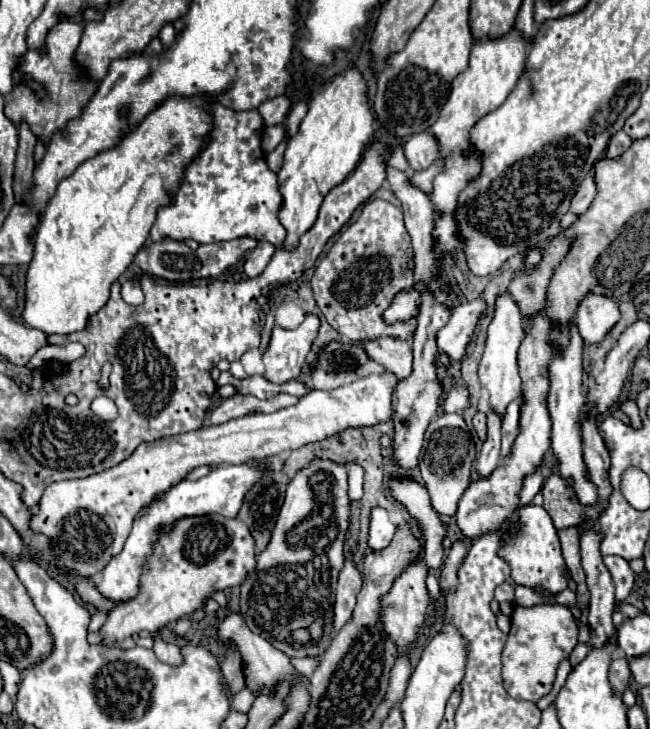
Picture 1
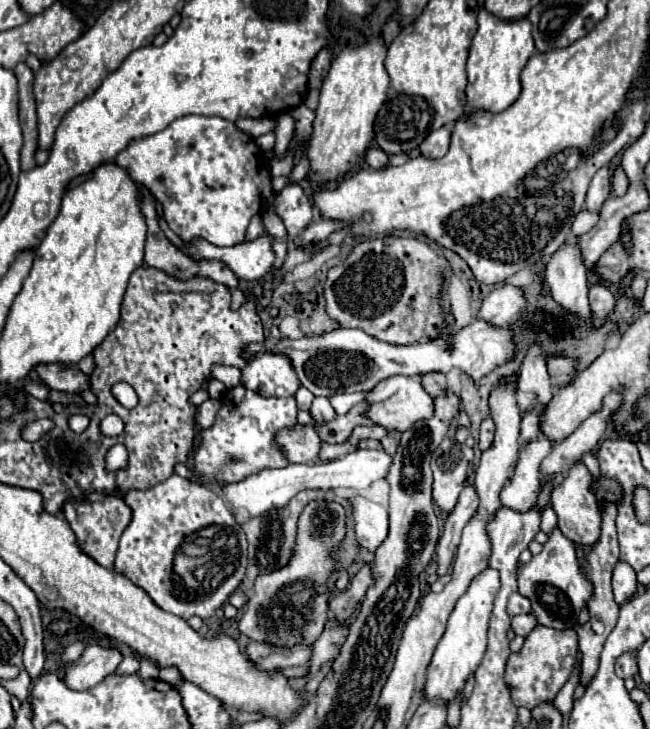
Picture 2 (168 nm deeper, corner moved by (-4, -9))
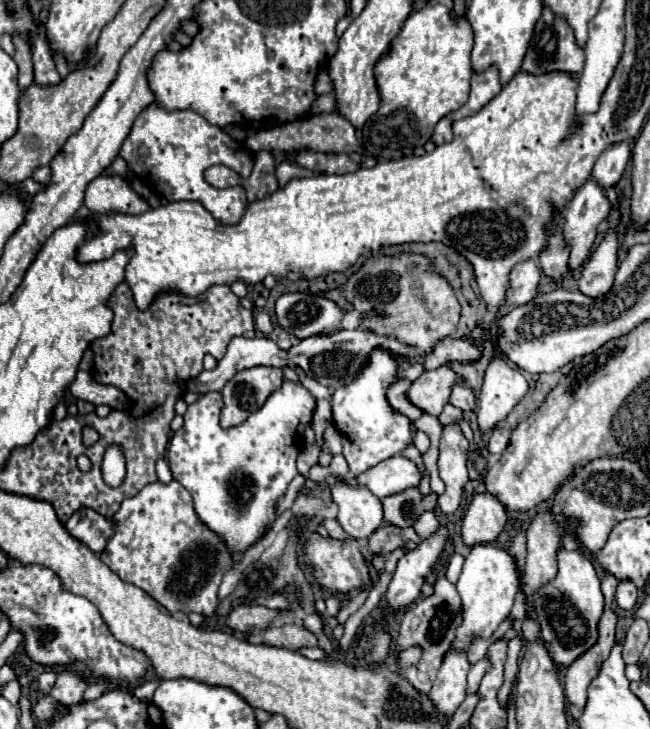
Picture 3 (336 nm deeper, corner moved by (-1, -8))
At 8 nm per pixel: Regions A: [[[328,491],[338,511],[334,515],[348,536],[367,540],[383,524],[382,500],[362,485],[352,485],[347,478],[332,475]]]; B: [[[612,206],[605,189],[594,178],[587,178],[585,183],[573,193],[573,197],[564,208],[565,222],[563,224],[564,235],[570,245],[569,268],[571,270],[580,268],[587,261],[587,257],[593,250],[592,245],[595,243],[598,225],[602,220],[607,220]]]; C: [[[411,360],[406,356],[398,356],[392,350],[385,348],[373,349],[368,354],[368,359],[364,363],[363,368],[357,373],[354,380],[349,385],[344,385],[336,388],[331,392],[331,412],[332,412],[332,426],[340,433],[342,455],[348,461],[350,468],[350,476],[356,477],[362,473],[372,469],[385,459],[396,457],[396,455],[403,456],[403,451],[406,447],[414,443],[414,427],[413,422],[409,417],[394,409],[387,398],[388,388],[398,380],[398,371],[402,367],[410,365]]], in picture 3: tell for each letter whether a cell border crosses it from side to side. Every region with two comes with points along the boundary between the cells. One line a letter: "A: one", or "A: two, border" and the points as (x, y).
A: one
B: one
C: one

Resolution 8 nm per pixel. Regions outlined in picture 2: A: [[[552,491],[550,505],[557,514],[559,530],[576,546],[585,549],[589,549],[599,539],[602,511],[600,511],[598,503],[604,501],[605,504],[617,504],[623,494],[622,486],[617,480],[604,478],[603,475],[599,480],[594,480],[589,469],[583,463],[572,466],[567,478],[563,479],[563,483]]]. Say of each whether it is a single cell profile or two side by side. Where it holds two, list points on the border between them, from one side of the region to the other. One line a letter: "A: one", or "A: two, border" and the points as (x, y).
A: one

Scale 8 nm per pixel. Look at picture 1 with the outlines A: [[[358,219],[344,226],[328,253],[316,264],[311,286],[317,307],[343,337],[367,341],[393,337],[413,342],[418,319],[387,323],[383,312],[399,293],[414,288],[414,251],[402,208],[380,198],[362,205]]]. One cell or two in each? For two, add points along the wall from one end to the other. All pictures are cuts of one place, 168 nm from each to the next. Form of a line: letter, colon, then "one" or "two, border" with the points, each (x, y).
A: one

